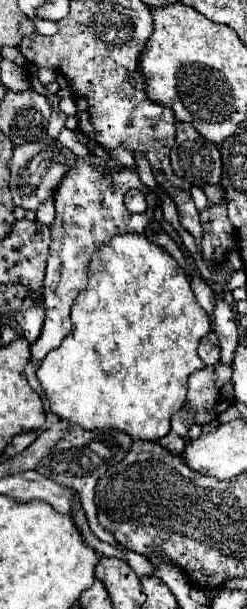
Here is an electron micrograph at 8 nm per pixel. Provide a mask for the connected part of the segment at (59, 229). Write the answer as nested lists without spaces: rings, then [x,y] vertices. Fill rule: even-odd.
[[[78,159],[76,165],[70,169],[70,175],[66,175],[66,179],[60,183],[56,195],[54,195],[54,205],[56,205],[56,219],[50,227],[50,235],[52,235],[52,243],[50,243],[50,257],[48,257],[48,269],[46,269],[46,279],[44,279],[44,307],[46,307],[46,317],[44,317],[44,327],[42,333],[38,337],[36,343],[32,343],[32,361],[42,361],[46,357],[48,351],[52,351],[54,347],[58,347],[62,343],[62,339],[72,331],[72,323],[70,323],[70,307],[78,295],[78,291],[82,291],[82,287],[86,287],[86,265],[90,263],[90,257],[94,251],[98,251],[102,245],[110,243],[110,239],[118,233],[144,233],[146,225],[150,223],[154,209],[160,205],[160,199],[154,191],[150,191],[138,177],[136,171],[130,169],[122,169],[118,175],[112,175],[114,187],[110,187],[106,181],[100,179],[98,171],[92,169],[84,159]],[[128,189],[138,189],[144,193],[148,209],[144,213],[130,213],[124,205],[124,193]]]

